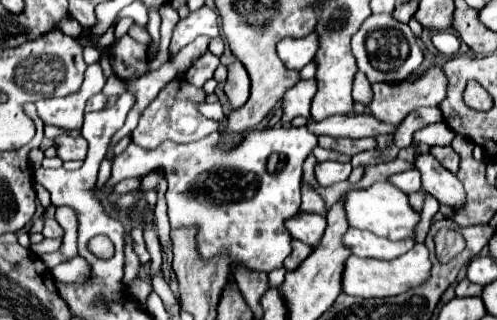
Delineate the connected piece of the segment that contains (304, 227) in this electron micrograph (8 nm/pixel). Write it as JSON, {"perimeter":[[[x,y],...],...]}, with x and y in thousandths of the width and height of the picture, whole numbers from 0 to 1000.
{"perimeter":[[[602,659],[598,672],[590,672],[573,691],[573,709],[594,747],[602,747],[618,766],[638,766],[642,741],[650,734],[650,716],[654,716],[654,678],[642,666]]]}

